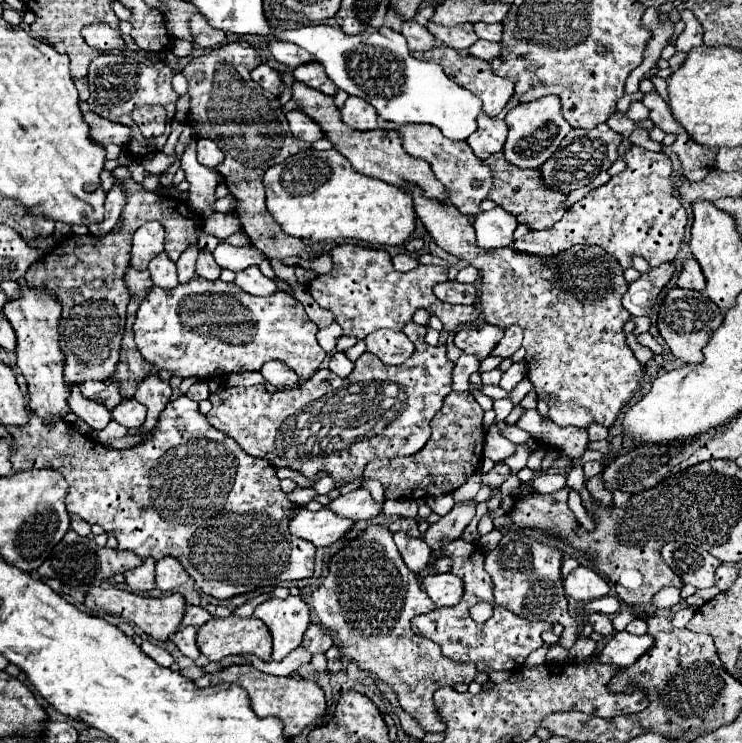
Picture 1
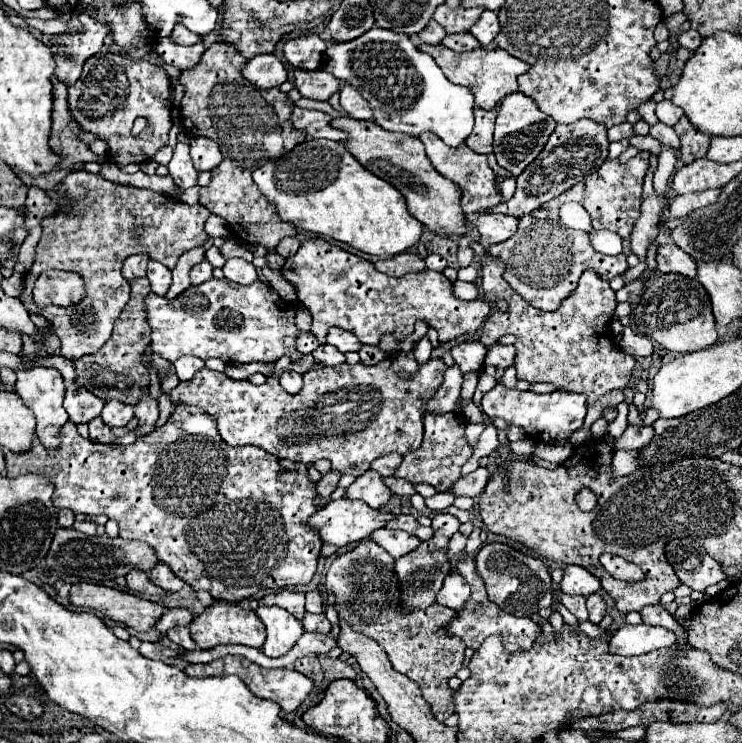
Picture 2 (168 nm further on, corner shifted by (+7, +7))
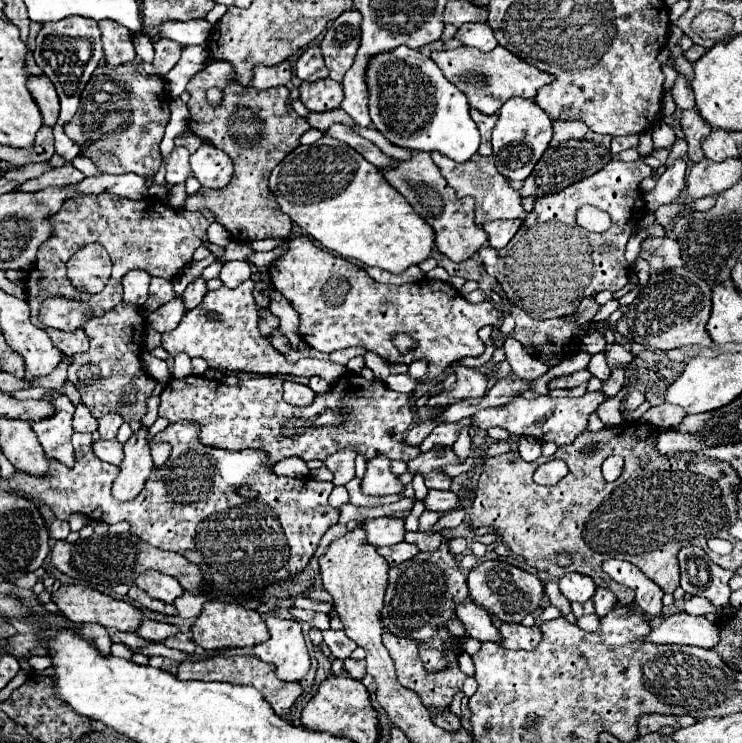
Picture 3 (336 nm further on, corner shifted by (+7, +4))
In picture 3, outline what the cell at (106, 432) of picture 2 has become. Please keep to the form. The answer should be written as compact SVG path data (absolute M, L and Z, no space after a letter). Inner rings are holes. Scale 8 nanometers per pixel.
M114 438L114 440L98 440L94 442L94 454L110 464L120 464L122 462L122 444Z

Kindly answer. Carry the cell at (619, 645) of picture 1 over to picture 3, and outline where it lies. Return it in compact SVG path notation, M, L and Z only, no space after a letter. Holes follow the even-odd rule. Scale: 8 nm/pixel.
M672 614L654 628L646 640L654 644L688 644L700 648L712 648L718 644L718 626L706 620L706 616Z

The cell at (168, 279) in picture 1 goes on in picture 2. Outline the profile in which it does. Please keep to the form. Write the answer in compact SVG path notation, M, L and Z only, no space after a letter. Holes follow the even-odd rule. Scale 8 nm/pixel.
M148 261L148 279L152 285L152 291L158 295L166 295L170 283L172 283L172 275L170 269L166 269L162 263L158 261Z

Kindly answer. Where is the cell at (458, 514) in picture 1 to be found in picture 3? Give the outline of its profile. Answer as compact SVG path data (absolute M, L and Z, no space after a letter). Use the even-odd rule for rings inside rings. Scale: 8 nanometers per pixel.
M444 540L436 552L418 552L412 560L406 560L406 564L390 568L388 576L390 578L386 588L386 600L382 608L384 626L396 636L422 640L426 644L422 648L422 662L426 664L426 670L434 672L446 668L446 660L442 660L446 648L464 652L464 638L454 642L454 638L446 630L446 622L456 618L456 602L466 600L468 596L466 578L460 572L458 560L450 552L448 540Z

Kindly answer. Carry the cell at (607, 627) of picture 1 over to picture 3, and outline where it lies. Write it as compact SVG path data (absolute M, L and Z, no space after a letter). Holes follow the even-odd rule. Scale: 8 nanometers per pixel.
M598 588L596 594L592 596L592 600L594 600L598 616L606 616L616 606L616 596L606 588Z

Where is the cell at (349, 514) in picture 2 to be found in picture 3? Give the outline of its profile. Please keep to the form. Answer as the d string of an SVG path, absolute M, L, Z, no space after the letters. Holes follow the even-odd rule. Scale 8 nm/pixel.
M380 516L374 520L362 520L362 530L366 532L366 542L372 546L394 546L404 540L404 520Z

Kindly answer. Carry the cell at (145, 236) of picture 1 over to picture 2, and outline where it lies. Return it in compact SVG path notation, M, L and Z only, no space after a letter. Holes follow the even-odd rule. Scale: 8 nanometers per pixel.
M132 255L124 261L124 267L122 267L122 275L128 283L132 283L136 277L146 277L146 263L148 263L148 257L146 255Z

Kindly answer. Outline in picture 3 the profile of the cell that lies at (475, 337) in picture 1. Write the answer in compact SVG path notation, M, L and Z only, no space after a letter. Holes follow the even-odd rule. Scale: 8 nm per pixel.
M458 366L456 368L456 378L458 378L458 384L456 384L456 388L452 392L442 392L442 394L432 396L426 406L442 408L442 406L448 406L448 404L464 400L464 398L478 398L478 396L486 394L488 376L480 374L476 368Z

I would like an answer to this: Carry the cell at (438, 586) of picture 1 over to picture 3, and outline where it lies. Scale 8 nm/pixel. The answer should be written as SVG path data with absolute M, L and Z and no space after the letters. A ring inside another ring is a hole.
M466 598L466 602L456 604L456 616L464 622L468 636L480 640L480 642L500 642L500 632L494 628L488 612L474 604L474 600Z

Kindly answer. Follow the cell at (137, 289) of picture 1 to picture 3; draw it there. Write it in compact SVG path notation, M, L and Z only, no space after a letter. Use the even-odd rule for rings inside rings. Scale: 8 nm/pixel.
M118 304L102 318L94 316L84 326L90 338L90 350L74 354L68 366L68 380L78 388L82 402L90 408L92 416L100 418L108 412L118 412L126 422L142 420L146 416L146 400L152 396L156 382L144 372L140 364L142 340L146 332L146 320L142 310L134 304Z

